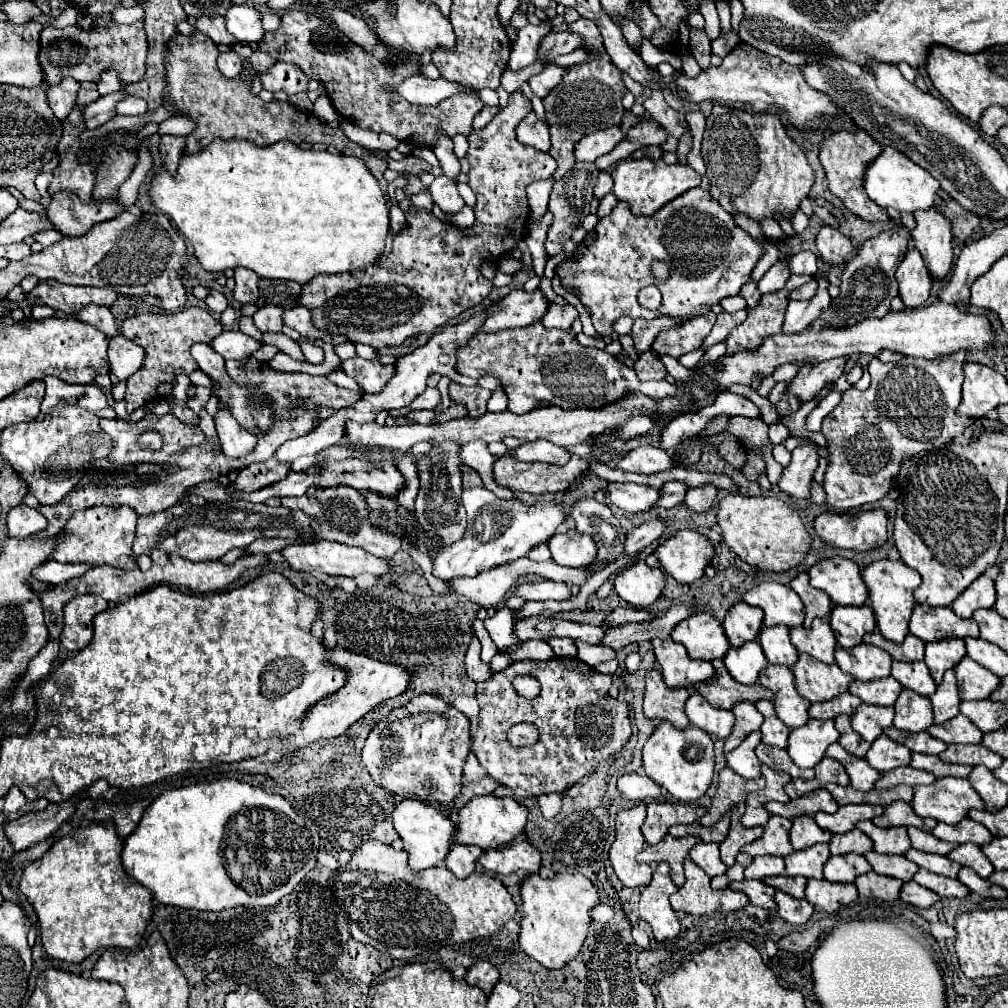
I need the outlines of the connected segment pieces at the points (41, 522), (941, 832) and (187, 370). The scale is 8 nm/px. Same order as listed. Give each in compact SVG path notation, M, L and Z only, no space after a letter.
M18 505L14 507L8 517L8 537L16 537L16 539L26 539L36 531L42 531L48 523L44 519L44 515L38 509L26 507L26 505Z
M962 819L962 823L956 823L956 825L946 825L946 823L938 823L932 831L930 831L934 837L938 839L944 839L944 841L952 841L952 843L976 843L976 845L984 845L992 839L990 831L972 821L972 819Z
M190 307L186 311L172 313L172 315L144 311L134 317L128 317L122 323L122 335L146 349L146 361L144 361L142 369L136 371L136 375L126 381L126 395L124 395L126 411L132 413L138 407L152 403L154 399L156 401L164 399L166 393L170 393L174 389L178 375L182 375L182 373L190 375L192 371L196 371L196 363L190 355L190 347L194 343L212 343L212 339L216 335L220 335L222 331L224 331L222 323L218 319L214 319L212 313L198 309L198 307Z

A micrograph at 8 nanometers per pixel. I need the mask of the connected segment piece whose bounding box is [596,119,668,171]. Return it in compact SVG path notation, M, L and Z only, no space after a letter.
M645 120L638 125L634 125L630 131L628 131L628 137L622 139L608 155L602 155L596 159L596 167L600 171L608 169L610 165L626 159L632 151L640 149L640 147L648 147L648 145L662 145L666 141L666 131L660 129L660 125L654 120Z

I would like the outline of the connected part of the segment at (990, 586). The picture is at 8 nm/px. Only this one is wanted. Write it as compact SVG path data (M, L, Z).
M980 575L966 591L962 591L962 595L958 595L958 599L954 599L950 609L962 619L970 619L974 609L992 607L994 601L996 601L994 581L988 575Z

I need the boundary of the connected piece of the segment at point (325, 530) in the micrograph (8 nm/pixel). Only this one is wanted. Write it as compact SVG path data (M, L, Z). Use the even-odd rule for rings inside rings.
M328 487L318 491L314 497L302 495L302 497L284 497L282 505L288 509L302 509L306 515L314 515L314 525L312 529L320 539L328 541L338 541L344 545L356 545L366 549L368 553L376 557L390 557L400 549L400 539L396 535L390 535L382 529L376 529L374 525L368 523L368 511L366 511L366 501L360 491L350 489L350 487Z

